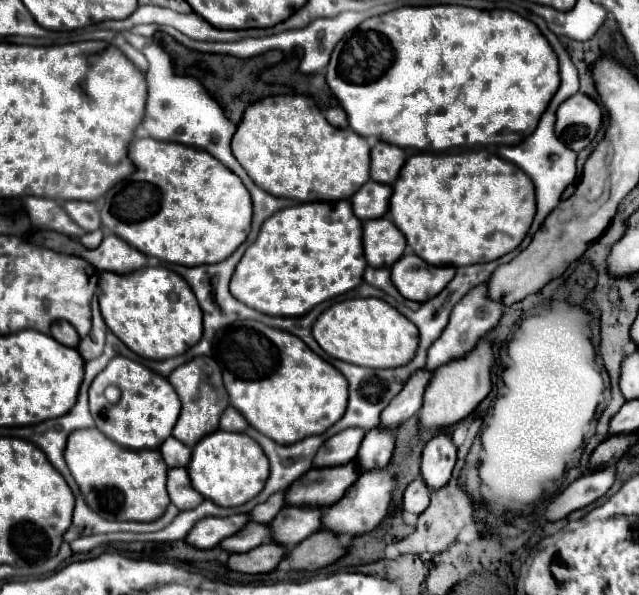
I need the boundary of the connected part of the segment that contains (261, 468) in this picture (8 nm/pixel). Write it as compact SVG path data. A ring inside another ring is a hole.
M217 430L197 442L187 470L191 484L199 494L215 502L217 506L235 508L253 500L263 490L269 474L269 462L261 446L247 434Z

